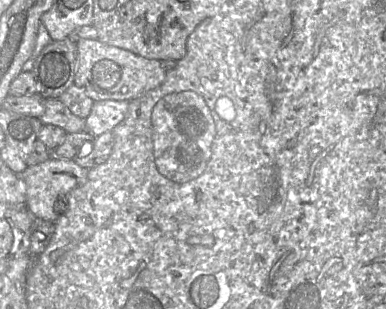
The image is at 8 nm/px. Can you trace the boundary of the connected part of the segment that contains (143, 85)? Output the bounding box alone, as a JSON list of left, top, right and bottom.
[74,39,166,101]

